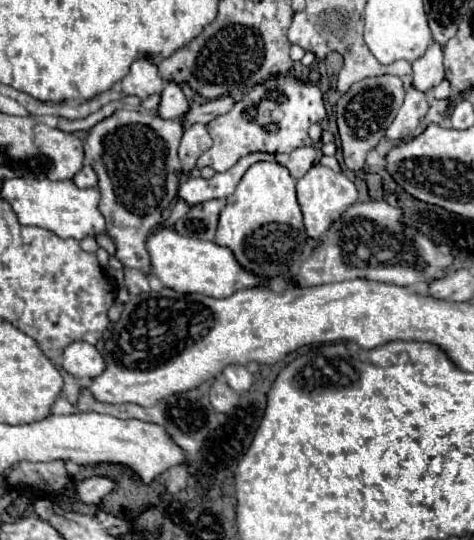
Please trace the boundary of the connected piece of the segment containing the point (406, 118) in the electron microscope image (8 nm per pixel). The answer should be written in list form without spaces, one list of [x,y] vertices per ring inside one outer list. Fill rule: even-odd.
[[[409,86],[403,106],[399,108],[393,124],[387,128],[387,140],[403,140],[405,136],[411,136],[427,114],[427,108],[429,104],[425,94],[419,94],[413,86]]]

